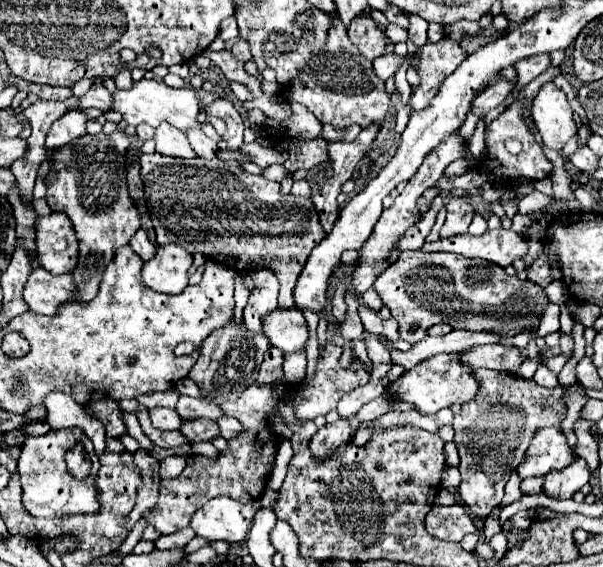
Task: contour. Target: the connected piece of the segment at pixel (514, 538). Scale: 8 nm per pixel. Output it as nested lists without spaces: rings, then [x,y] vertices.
[[[507,520],[507,522],[503,524],[503,534],[507,536],[507,550],[511,550],[511,546],[519,546],[519,542],[523,542],[521,538],[527,536],[527,530],[513,528],[511,520]]]

